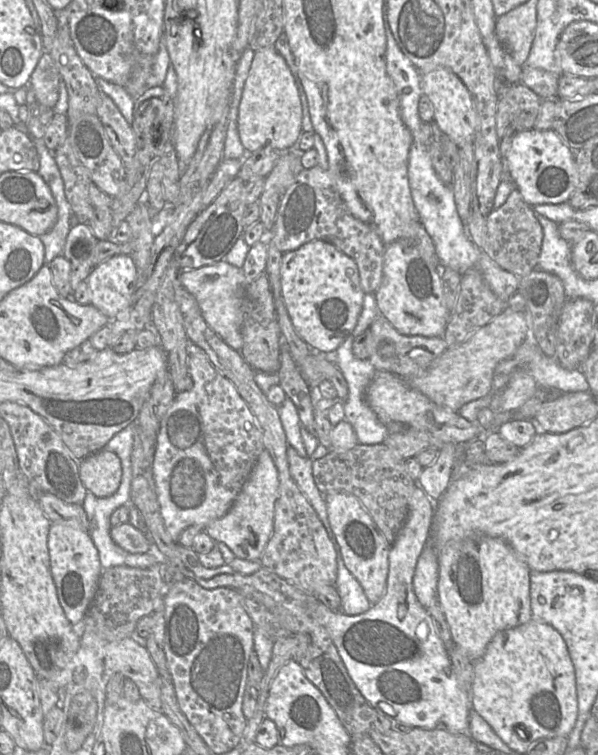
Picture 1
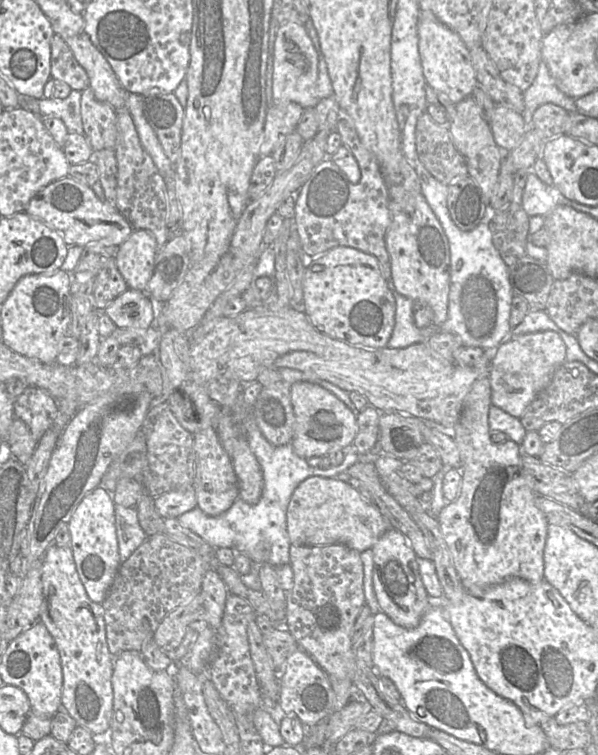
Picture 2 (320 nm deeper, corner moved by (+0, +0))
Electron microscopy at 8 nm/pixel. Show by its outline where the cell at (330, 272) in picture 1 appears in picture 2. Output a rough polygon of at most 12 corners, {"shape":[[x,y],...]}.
{"shape":[[346,246],[305,267],[302,311],[351,346],[387,347],[395,298]]}

